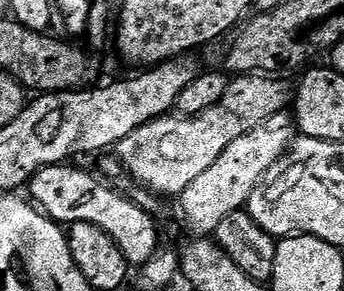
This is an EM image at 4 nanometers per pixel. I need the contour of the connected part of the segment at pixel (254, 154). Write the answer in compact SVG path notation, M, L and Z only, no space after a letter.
M285 111L266 119L254 131L242 135L242 139L234 139L217 161L209 167L186 191L178 194L180 201L180 217L186 228L197 238L204 239L215 234L218 223L226 219L226 215L234 215L234 211L244 209L248 204L254 187L286 156L294 140L294 117L291 112Z

